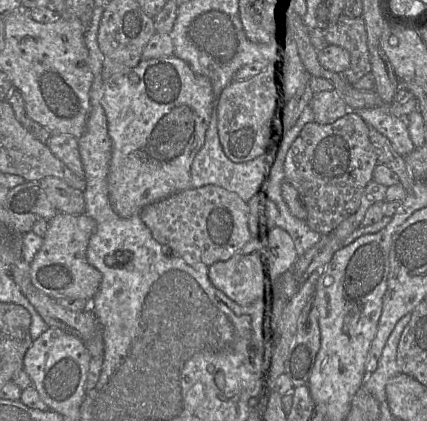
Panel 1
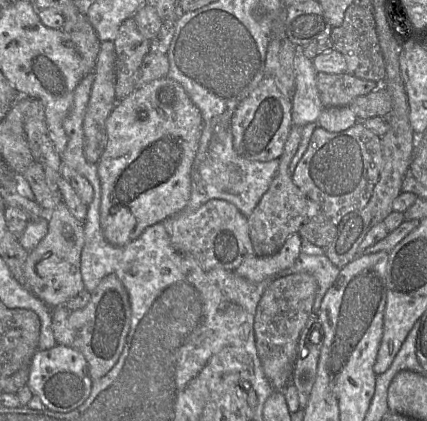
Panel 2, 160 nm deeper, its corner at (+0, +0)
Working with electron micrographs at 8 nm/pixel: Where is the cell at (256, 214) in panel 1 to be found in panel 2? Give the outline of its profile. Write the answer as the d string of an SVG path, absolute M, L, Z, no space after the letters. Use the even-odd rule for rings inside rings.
M357 121L352 127L339 132L317 126L291 175L289 166L302 136L302 128L292 125L284 152L279 158L277 173L248 216L255 255L275 254L287 238L297 232L302 239L326 248L334 239L343 216L367 205L383 168L383 151L381 137L367 129L362 122Z

